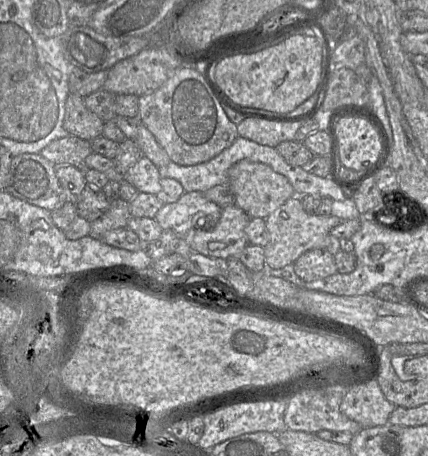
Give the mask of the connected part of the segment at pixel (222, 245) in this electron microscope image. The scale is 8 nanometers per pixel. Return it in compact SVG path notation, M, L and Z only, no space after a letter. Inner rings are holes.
M236 204L225 206L213 229L191 232L187 249L213 258L237 258L249 244L246 226L250 218Z

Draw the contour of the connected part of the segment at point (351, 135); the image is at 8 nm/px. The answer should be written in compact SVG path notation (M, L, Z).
M344 117L338 122L336 132L340 162L347 168L370 167L384 153L384 137L370 118Z

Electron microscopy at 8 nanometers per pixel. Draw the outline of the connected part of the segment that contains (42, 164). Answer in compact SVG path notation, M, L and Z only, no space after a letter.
M40 153L13 156L10 182L4 190L49 211L60 208L69 200L56 176L56 166Z

